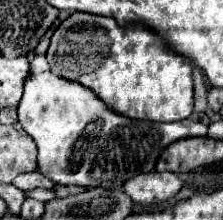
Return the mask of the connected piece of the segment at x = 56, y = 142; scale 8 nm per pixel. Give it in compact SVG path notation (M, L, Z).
M51 71L27 79L17 111L23 131L37 145L37 169L59 185L121 189L131 177L153 171L161 151L169 143L207 135L207 125L193 119L153 123L119 115L89 87L85 89L85 85L53 75Z

